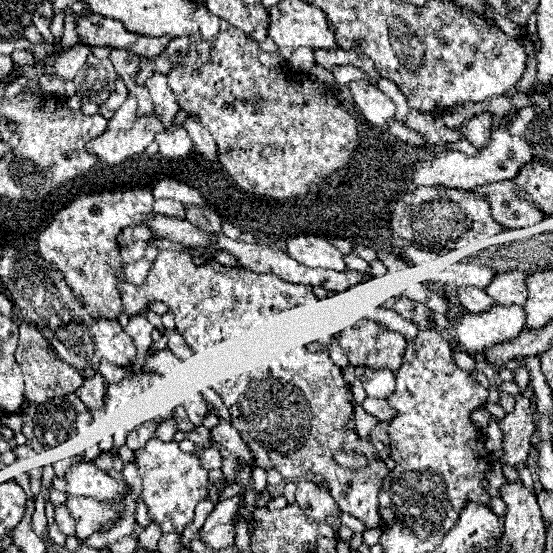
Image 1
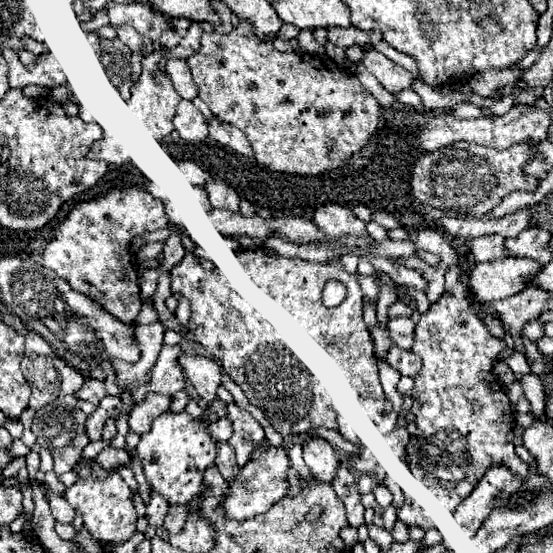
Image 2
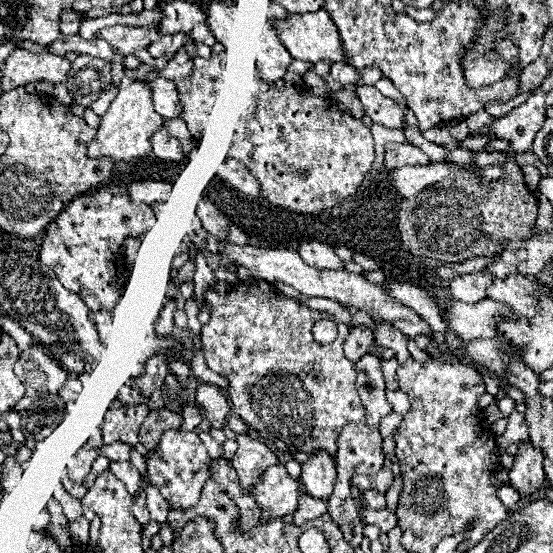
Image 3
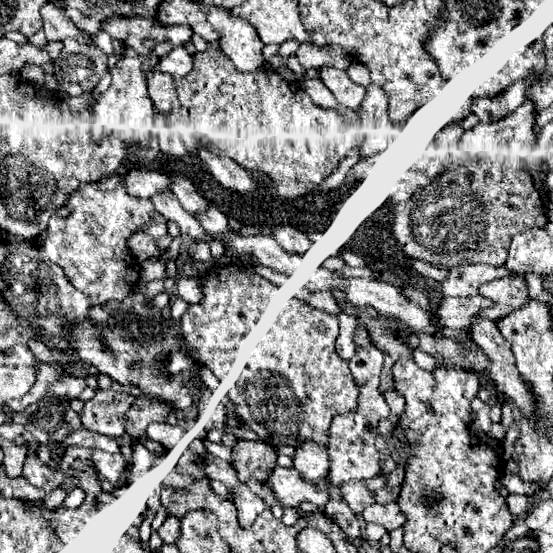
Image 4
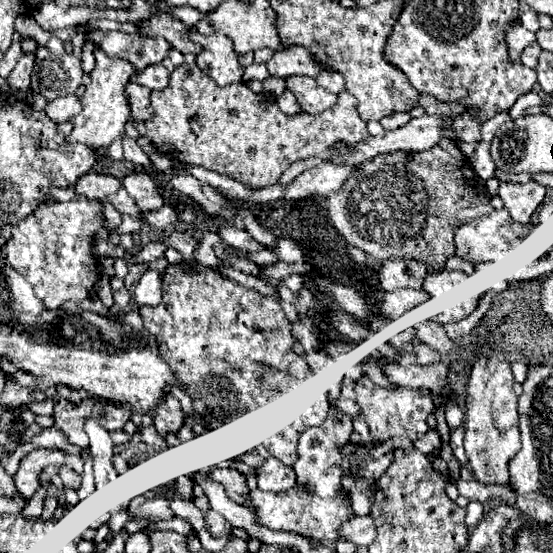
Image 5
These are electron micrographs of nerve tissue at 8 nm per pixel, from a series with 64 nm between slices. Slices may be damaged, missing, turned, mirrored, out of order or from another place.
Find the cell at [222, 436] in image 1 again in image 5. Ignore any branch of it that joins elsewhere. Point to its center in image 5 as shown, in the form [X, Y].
[235, 486]

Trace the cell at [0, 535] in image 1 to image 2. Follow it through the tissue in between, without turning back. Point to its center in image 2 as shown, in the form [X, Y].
[2, 507]

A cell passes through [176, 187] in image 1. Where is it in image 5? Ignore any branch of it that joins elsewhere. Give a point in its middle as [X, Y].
[94, 185]

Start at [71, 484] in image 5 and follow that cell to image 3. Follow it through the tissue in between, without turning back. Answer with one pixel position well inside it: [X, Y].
[126, 472]

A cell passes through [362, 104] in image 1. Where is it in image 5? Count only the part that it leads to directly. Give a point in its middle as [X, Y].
[312, 98]

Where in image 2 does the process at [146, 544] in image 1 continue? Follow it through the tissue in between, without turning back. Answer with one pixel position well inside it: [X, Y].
[157, 509]

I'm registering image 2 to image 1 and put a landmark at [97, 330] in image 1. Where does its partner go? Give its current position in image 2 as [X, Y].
[105, 334]

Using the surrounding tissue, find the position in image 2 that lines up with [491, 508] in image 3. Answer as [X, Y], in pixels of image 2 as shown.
[510, 468]

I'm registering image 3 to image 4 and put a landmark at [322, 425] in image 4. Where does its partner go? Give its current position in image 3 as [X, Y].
[328, 428]

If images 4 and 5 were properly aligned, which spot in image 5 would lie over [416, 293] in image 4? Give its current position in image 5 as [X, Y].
[366, 293]

